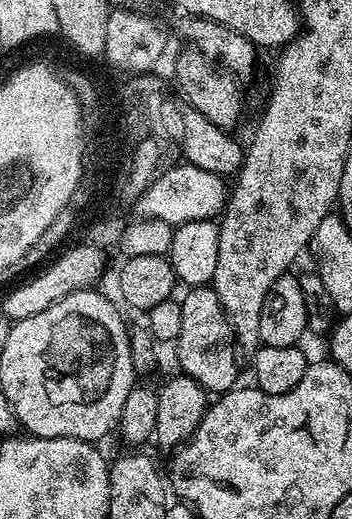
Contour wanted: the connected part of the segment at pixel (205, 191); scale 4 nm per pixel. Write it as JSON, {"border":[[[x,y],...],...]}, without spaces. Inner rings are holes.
{"border":[[[187,163],[174,164],[160,178],[155,179],[149,189],[135,201],[135,216],[137,218],[157,217],[173,227],[185,225],[191,221],[211,221],[223,214],[226,204],[226,185],[224,189],[224,184],[226,184],[225,178],[210,171],[202,171],[202,167],[194,167]]]}

